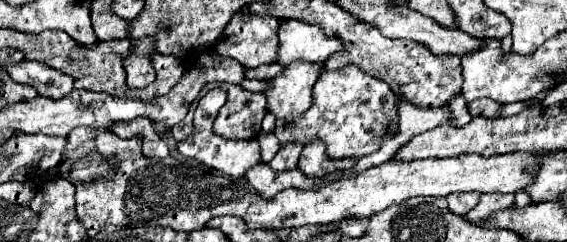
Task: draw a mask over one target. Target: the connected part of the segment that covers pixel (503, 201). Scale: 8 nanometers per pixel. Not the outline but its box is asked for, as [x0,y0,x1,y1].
[465,193,515,223]

